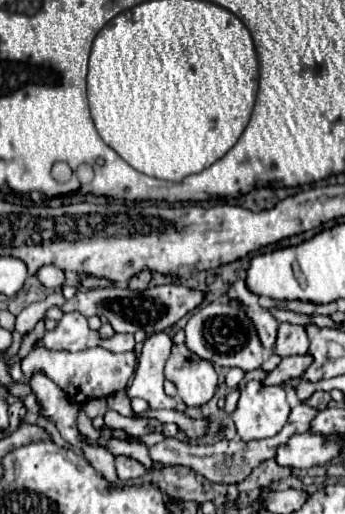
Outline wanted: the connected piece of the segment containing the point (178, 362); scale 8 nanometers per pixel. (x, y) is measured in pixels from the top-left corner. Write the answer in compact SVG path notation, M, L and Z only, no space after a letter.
M175 345L165 365L165 379L169 379L187 407L201 407L209 403L217 391L217 373L209 361L195 357L185 345Z

